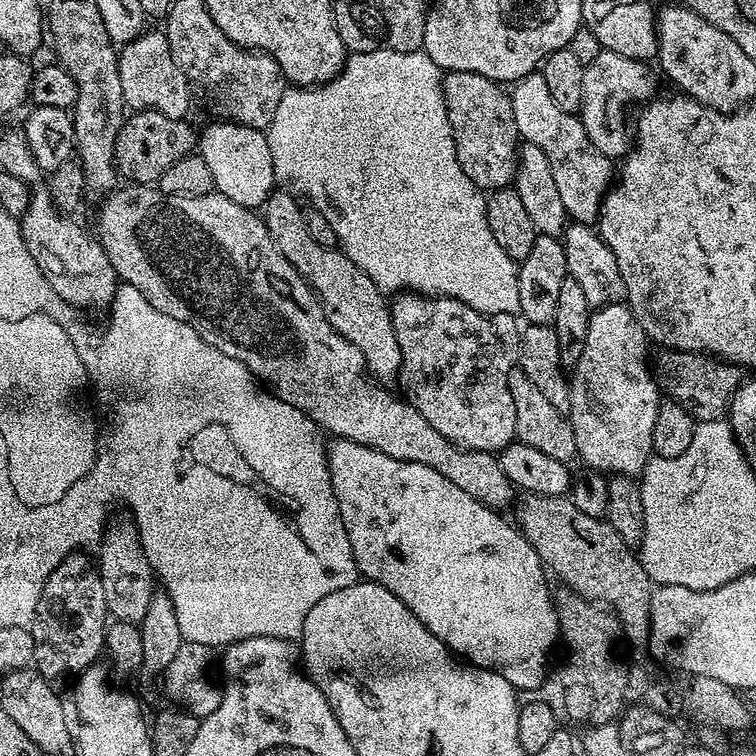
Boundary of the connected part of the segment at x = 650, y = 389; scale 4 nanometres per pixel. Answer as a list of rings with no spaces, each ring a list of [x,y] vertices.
[[[627,303],[607,304],[604,308],[597,308],[590,318],[590,326],[586,330],[586,346],[582,349],[582,358],[578,358],[578,362],[570,372],[570,406],[567,415],[572,422],[574,430],[574,442],[576,443],[576,455],[582,461],[585,460],[589,469],[613,476],[635,476],[639,477],[647,466],[648,461],[652,459],[654,453],[652,451],[652,439],[654,438],[654,418],[658,418],[658,410],[662,403],[662,392],[658,387],[657,381],[654,379],[653,373],[650,371],[650,364],[644,361],[644,355],[650,349],[650,341],[647,334],[642,330],[639,320],[633,314],[632,309]]]

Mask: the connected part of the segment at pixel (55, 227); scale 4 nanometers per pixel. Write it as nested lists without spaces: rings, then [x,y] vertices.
[[[37,187],[32,193],[26,214],[19,217],[20,233],[26,242],[26,250],[30,250],[34,262],[40,265],[50,286],[54,286],[54,294],[58,294],[58,298],[77,310],[107,309],[118,287],[114,266],[110,266],[110,258],[106,258],[106,250],[99,239],[68,216],[71,215],[56,207],[47,187]]]

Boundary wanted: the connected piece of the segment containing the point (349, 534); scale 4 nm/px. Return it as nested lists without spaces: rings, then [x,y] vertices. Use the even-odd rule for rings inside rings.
[[[339,438],[333,439],[327,445],[326,451],[330,478],[334,486],[334,498],[338,498],[342,526],[346,526],[346,538],[350,538],[350,550],[354,550],[357,573],[365,580],[386,586],[386,590],[390,590],[394,598],[401,600],[414,614],[414,618],[418,618],[418,622],[422,622],[422,626],[426,626],[426,630],[430,630],[430,634],[441,640],[449,652],[459,659],[474,664],[477,668],[489,668],[492,672],[502,674],[502,678],[506,678],[506,682],[510,682],[517,690],[523,688],[536,690],[550,671],[548,655],[551,654],[552,647],[558,644],[562,633],[560,619],[556,613],[554,592],[551,587],[548,589],[549,577],[546,575],[545,566],[519,527],[511,519],[503,520],[500,517],[503,515],[497,509],[487,508],[482,502],[478,502],[478,498],[470,498],[466,490],[454,486],[454,482],[438,474],[438,470],[422,466],[422,462],[402,462],[398,458],[390,458],[390,454],[382,454],[382,450],[374,450],[371,446],[362,446],[358,442]]]

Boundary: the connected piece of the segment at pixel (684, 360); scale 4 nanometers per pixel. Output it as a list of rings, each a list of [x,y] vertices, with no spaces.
[[[664,350],[659,354],[656,364],[654,360],[654,376],[671,403],[684,405],[698,422],[719,420],[725,415],[732,395],[742,383],[739,367],[702,352]]]

